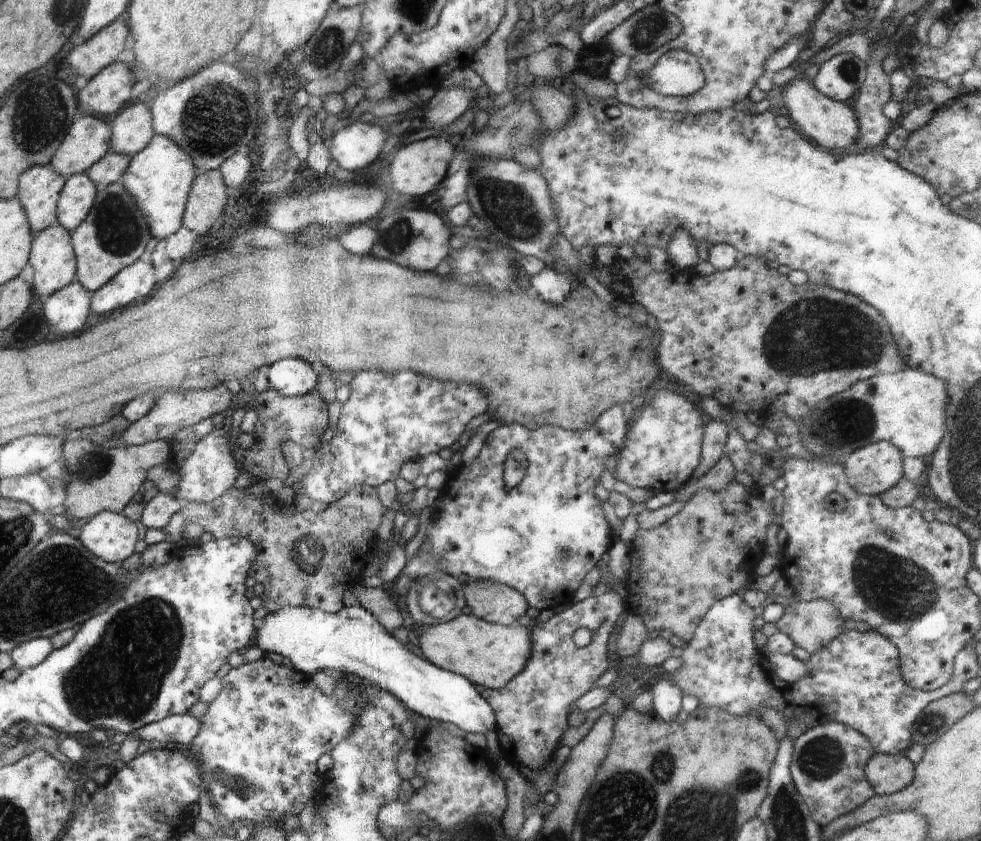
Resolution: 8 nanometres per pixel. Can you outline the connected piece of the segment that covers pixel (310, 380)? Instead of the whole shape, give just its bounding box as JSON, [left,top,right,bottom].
[268,358,318,397]

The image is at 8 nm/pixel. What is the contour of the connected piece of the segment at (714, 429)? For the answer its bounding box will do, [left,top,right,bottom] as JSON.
[690,419,729,482]

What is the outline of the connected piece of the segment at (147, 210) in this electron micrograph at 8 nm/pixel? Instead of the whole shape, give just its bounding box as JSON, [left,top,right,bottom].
[118,133,198,238]

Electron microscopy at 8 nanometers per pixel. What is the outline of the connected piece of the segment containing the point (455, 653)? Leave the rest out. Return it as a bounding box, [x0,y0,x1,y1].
[415,613,536,690]

